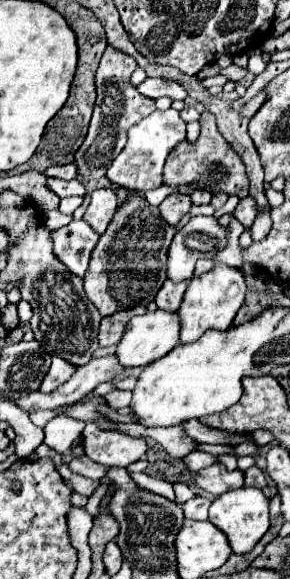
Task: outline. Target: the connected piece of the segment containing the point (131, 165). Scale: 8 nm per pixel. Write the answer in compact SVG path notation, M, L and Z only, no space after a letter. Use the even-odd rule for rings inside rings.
M156 109L152 115L144 117L132 129L128 129L128 143L120 151L120 155L112 161L106 177L124 189L130 191L148 191L162 185L162 169L168 153L186 139L186 121L182 121L180 113L174 109L160 111Z

